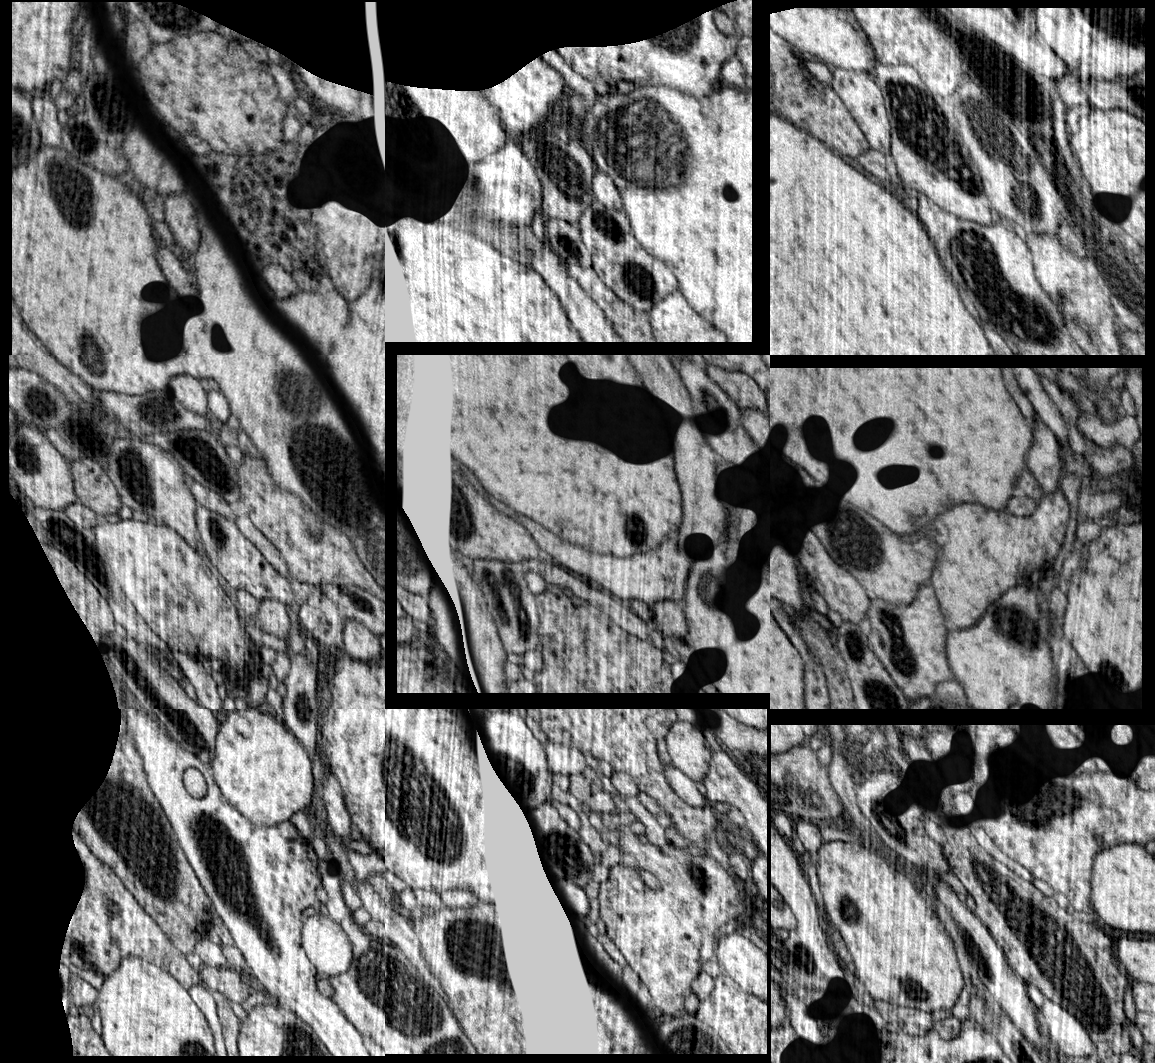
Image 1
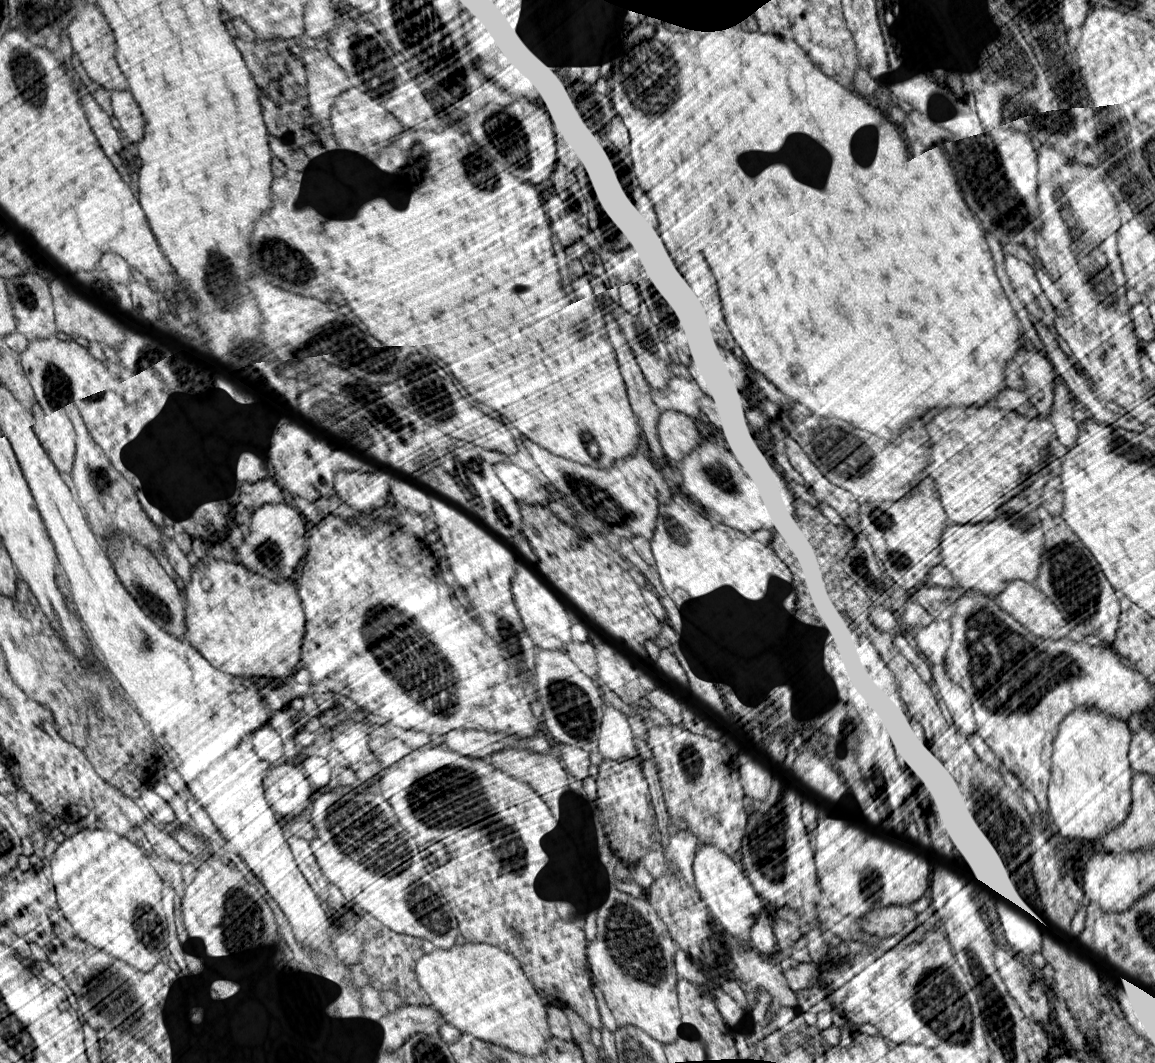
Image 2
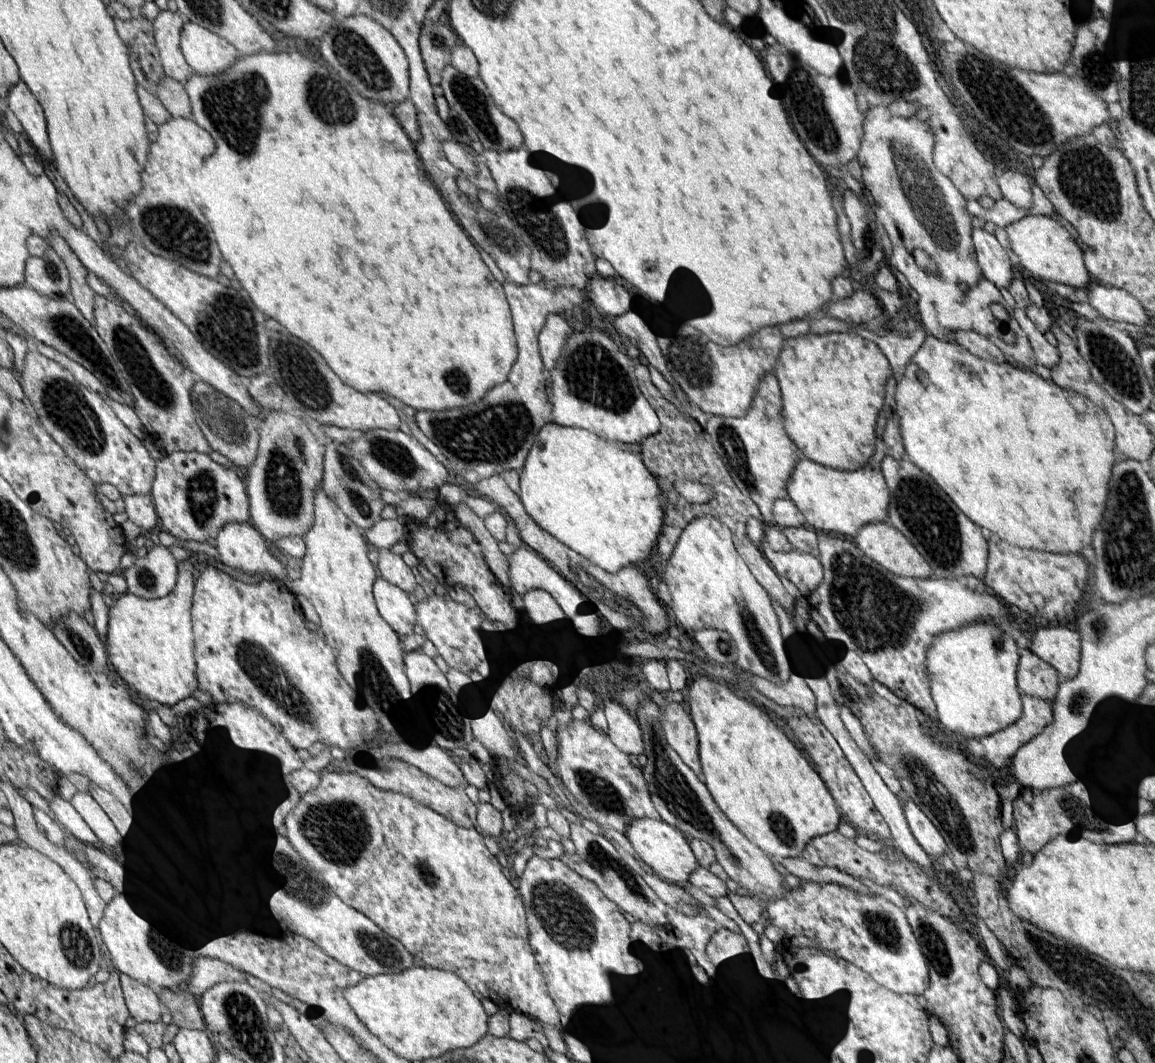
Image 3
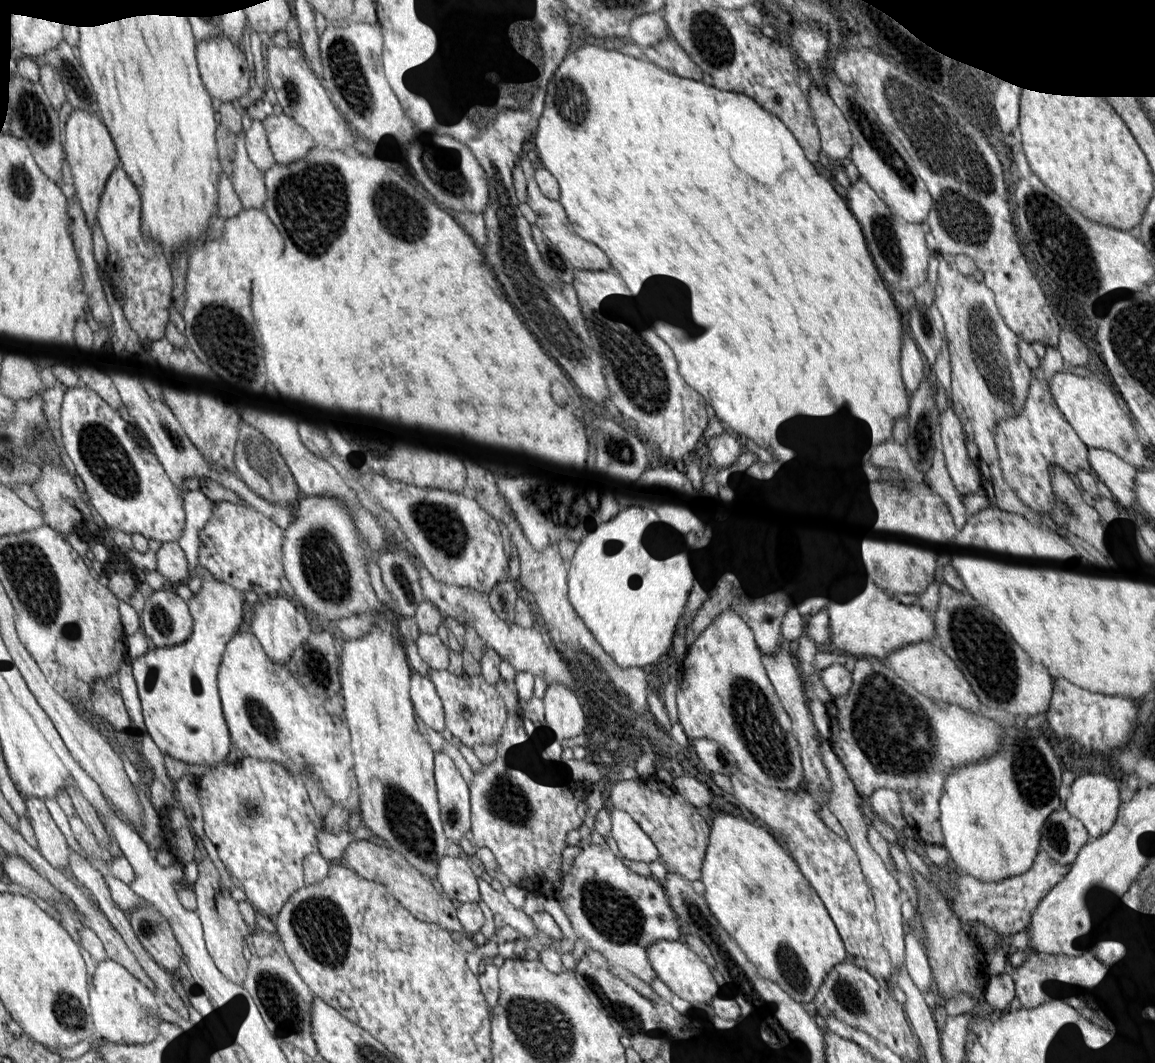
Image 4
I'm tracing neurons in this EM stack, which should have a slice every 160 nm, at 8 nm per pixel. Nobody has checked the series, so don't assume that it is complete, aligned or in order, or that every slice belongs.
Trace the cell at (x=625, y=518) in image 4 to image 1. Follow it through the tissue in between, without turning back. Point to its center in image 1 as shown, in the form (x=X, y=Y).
(x=760, y=643)

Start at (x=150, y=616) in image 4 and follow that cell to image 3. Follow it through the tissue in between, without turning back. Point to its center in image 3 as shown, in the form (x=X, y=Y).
(x=154, y=576)

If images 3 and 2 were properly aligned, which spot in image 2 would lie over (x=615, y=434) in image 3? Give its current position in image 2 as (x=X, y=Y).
(x=731, y=521)

